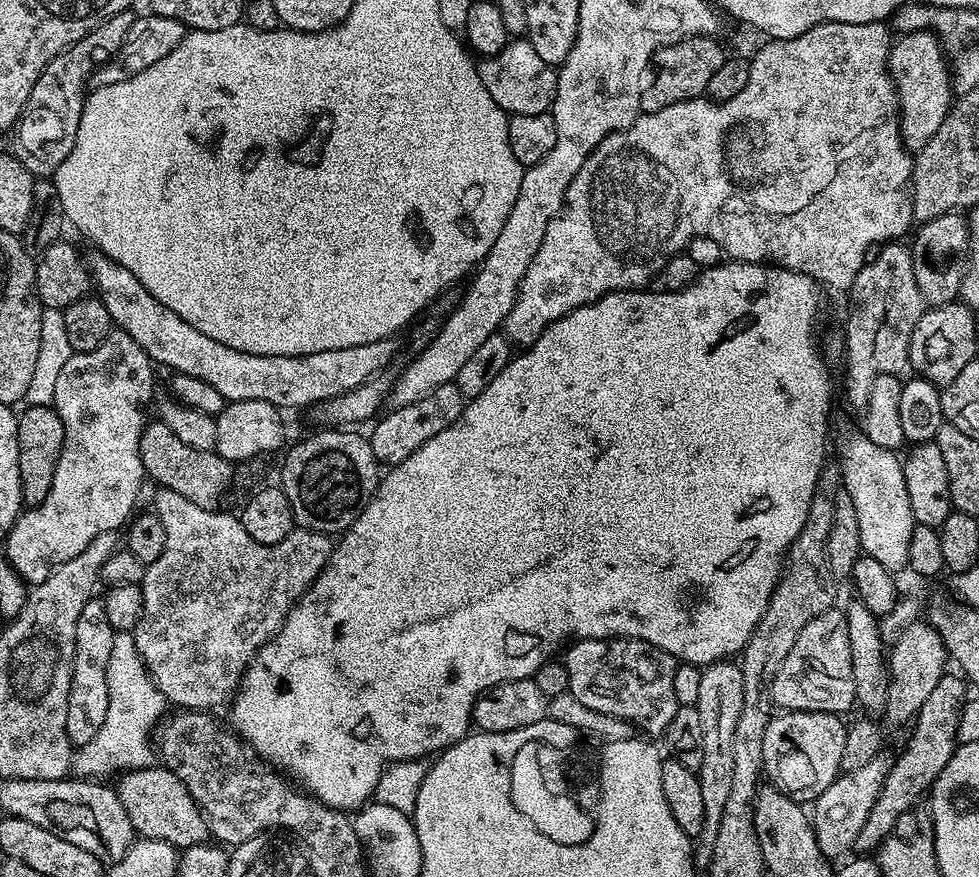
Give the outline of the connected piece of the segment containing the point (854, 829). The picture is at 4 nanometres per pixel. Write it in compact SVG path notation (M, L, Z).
M876 755L872 761L866 763L866 766L858 770L842 772L834 782L830 782L830 786L826 786L826 790L822 790L820 796L816 797L814 801L816 809L811 809L810 819L816 841L824 856L837 858L836 856L841 855L840 857L843 857L853 851L858 830L866 826L866 818L870 818L870 810L882 790L888 771L892 769L893 761L887 760L885 756Z

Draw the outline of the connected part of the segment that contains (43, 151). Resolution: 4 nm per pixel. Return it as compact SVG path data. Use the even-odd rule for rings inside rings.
M132 10L114 14L87 32L78 42L71 44L67 50L58 53L48 63L46 70L38 74L38 82L34 82L30 98L26 98L26 106L20 115L20 123L14 129L16 137L10 148L11 155L16 156L34 178L55 177L58 166L62 166L70 150L74 150L78 122L82 122L86 89L92 79L92 72L116 55L126 38L126 30L130 30L136 17L137 13Z

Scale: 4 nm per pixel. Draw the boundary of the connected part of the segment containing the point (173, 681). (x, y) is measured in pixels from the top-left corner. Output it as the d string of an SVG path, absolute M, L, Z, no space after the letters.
M157 487L156 497L153 498L151 507L156 516L166 529L166 550L162 550L162 555L158 557L158 562L150 562L144 570L144 580L139 584L142 590L142 618L134 630L138 654L142 654L142 662L146 666L148 673L152 675L153 682L158 686L158 690L163 694L165 701L169 705L177 704L175 707L180 710L216 710L219 704L227 705L232 697L236 695L240 681L244 678L244 672L252 659L256 657L256 652L264 644L267 644L273 636L279 632L284 624L284 619L288 617L289 610L295 606L296 602L302 598L304 591L310 587L318 578L318 574L326 566L334 547L334 540L329 533L315 532L309 528L293 527L286 538L277 544L263 544L254 542L250 534L246 534L246 526L242 526L239 515L232 516L225 510L213 510L194 506L190 498L182 498L182 494L174 494L174 490Z

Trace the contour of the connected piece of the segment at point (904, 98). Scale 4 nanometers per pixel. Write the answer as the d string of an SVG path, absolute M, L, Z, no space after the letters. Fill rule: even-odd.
M931 30L903 33L888 55L888 73L900 103L900 137L909 153L918 153L938 134L938 126L942 126L954 103L950 65L936 33Z

